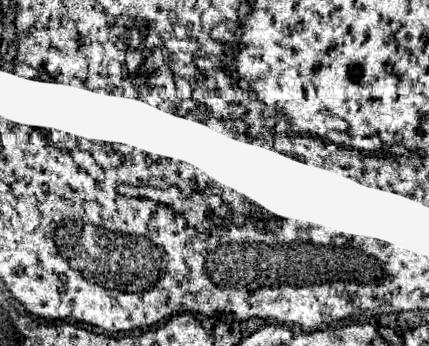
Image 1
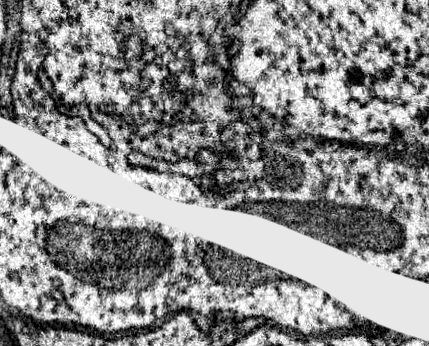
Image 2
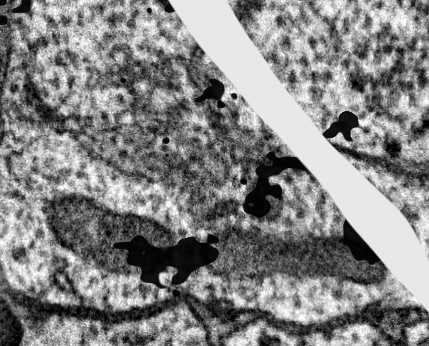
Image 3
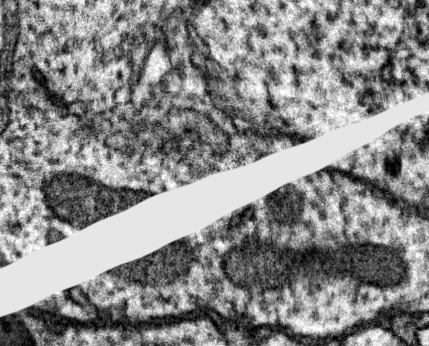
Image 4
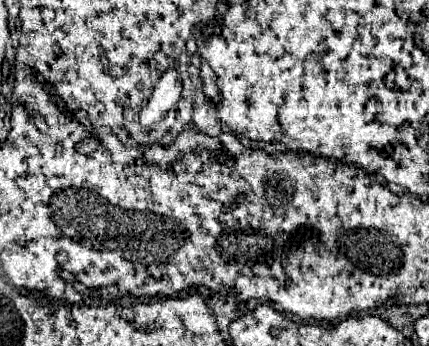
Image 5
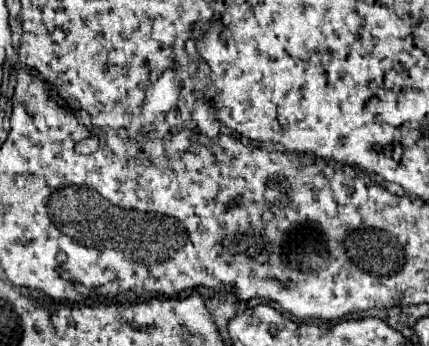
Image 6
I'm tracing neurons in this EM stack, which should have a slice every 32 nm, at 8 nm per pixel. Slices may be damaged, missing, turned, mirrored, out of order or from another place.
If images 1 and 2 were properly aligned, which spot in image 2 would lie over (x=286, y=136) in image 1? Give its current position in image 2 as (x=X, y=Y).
(x=286, y=140)

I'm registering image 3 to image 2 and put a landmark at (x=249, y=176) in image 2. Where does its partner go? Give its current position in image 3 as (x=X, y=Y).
(x=232, y=198)

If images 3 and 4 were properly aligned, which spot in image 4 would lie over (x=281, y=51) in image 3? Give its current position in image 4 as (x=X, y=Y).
(x=257, y=39)

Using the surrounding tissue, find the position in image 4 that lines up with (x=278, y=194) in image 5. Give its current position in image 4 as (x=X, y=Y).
(x=284, y=209)

